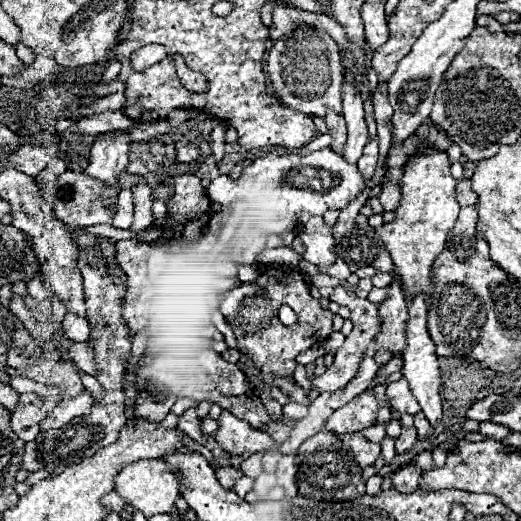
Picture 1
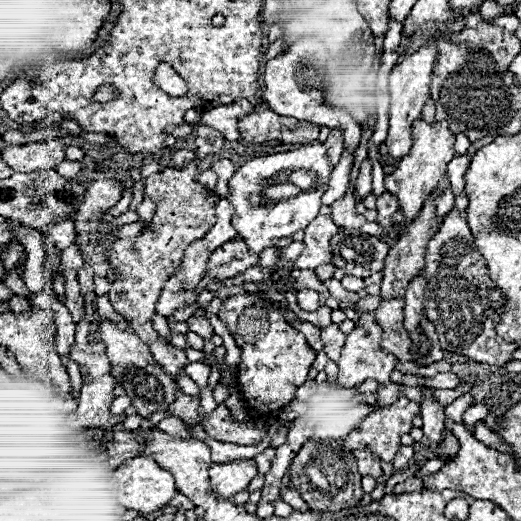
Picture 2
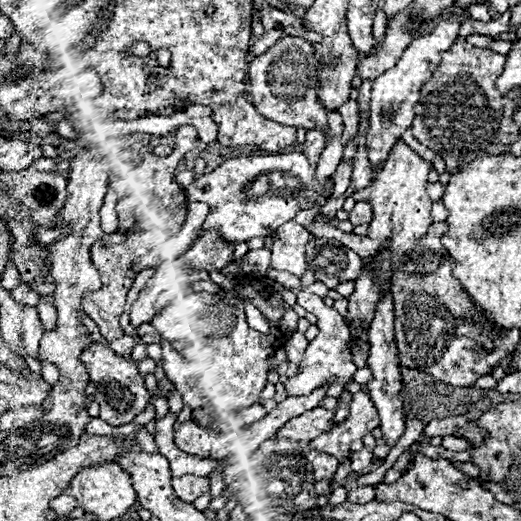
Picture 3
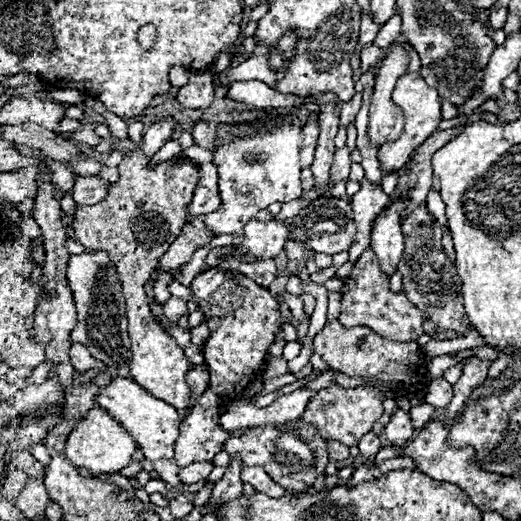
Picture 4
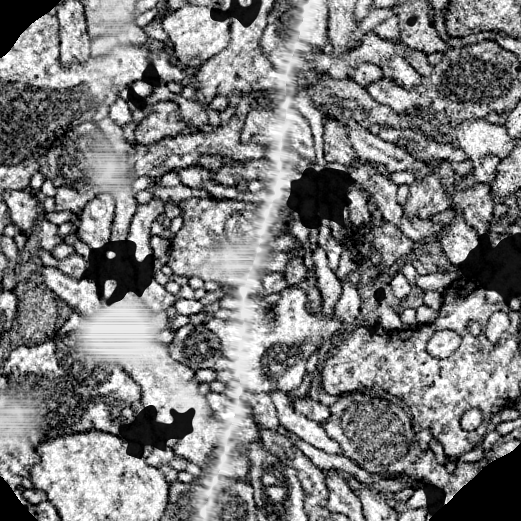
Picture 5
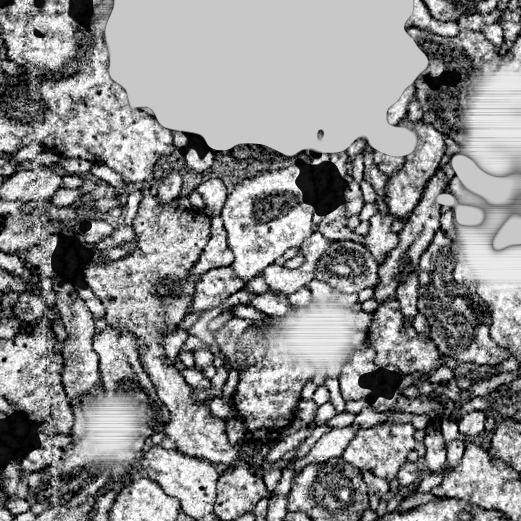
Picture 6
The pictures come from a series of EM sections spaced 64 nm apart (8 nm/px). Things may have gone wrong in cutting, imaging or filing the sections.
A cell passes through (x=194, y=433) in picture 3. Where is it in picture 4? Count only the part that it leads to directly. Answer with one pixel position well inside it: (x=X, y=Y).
(x=139, y=219)

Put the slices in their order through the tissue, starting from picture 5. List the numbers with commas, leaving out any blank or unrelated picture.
5, 1, 3, 2, 6, 4

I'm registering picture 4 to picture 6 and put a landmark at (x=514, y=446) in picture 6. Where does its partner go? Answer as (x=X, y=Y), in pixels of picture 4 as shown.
(x=477, y=421)

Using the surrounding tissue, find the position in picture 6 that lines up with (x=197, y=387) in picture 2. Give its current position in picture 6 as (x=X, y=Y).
(x=198, y=409)

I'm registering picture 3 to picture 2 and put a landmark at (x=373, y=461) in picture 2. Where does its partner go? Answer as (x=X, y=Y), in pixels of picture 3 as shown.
(x=329, y=470)

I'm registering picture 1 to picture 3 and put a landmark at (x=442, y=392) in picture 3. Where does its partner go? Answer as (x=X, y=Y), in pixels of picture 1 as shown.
(x=481, y=376)

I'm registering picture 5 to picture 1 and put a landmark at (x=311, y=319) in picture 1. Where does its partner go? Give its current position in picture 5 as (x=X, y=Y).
(x=194, y=260)

